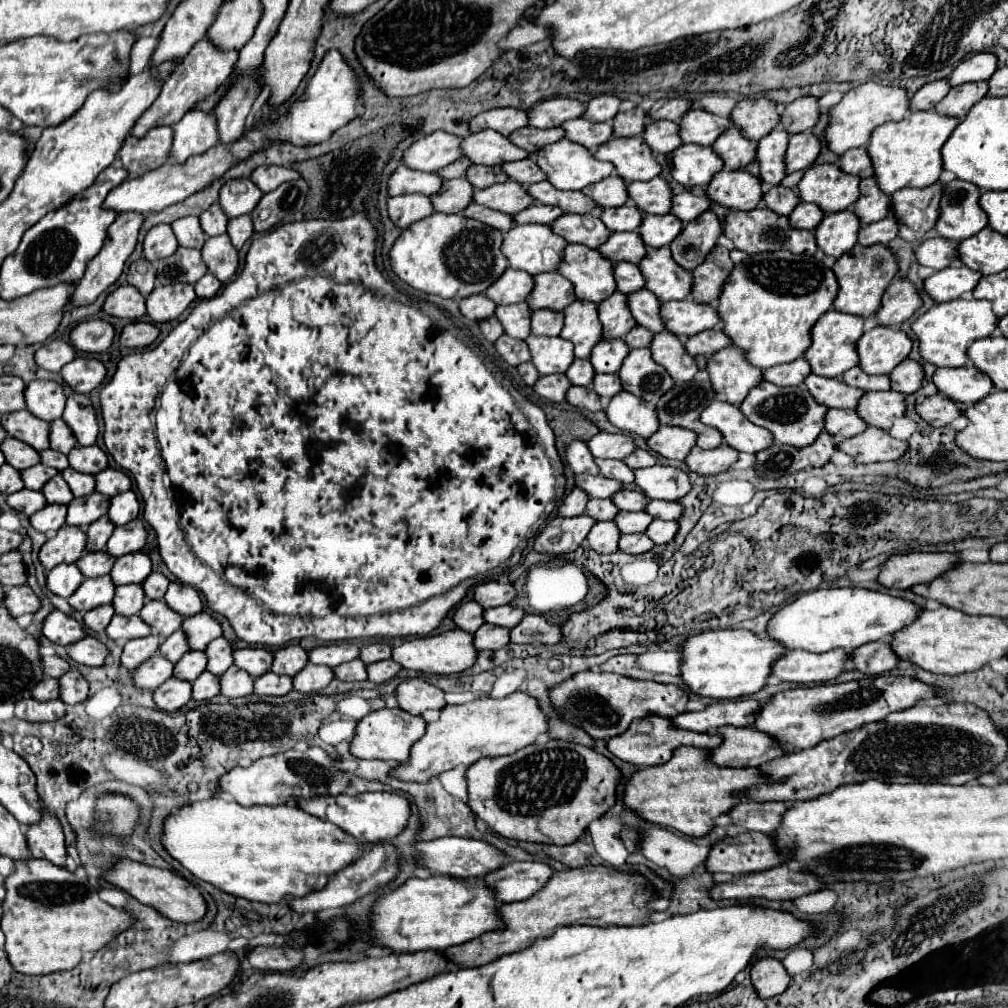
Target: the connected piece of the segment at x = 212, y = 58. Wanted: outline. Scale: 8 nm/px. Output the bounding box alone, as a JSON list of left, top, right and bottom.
[132,39,238,137]

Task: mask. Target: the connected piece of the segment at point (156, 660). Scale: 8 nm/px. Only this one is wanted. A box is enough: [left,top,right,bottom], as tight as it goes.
[132,653,172,691]

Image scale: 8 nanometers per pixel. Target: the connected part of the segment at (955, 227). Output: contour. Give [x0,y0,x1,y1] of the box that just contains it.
[934,179,988,241]

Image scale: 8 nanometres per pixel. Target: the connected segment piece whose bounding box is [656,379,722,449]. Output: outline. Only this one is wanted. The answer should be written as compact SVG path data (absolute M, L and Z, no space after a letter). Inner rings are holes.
M692 379L688 383L676 383L656 403L656 415L660 425L672 425L692 429L698 439L696 445L702 449L720 447L720 431L704 427L700 423L700 411L714 399L712 385L708 379Z

